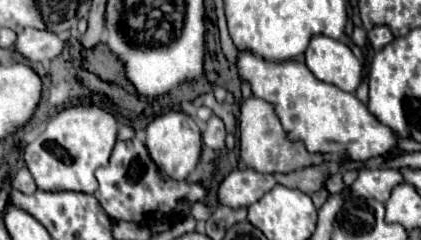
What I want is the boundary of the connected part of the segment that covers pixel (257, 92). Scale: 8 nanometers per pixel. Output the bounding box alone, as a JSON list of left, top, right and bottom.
[237,48,397,160]

